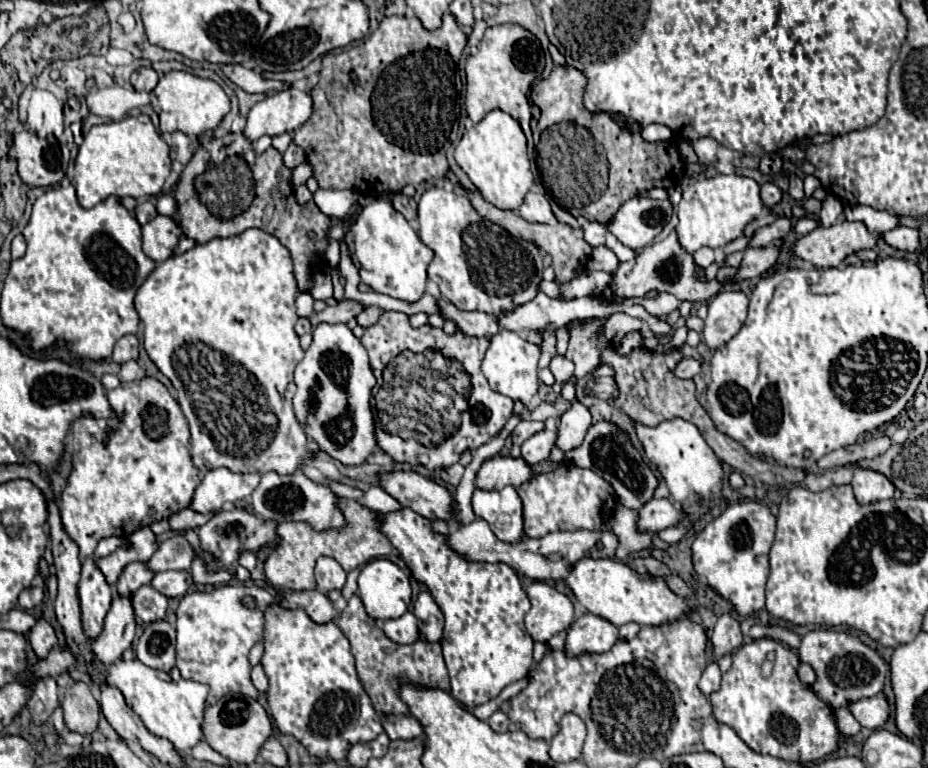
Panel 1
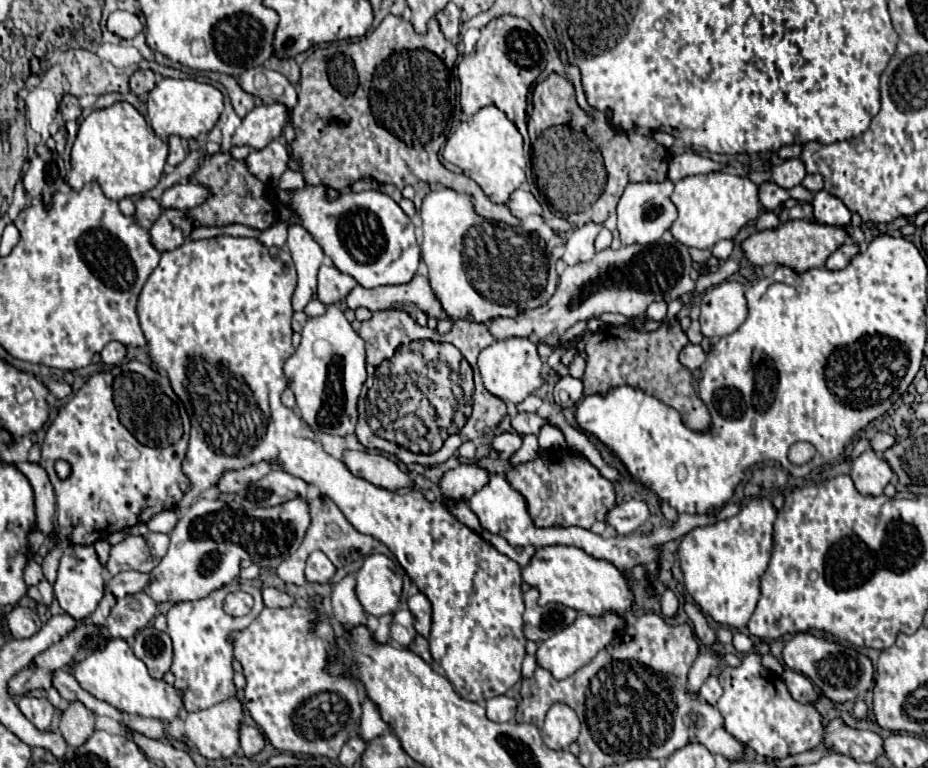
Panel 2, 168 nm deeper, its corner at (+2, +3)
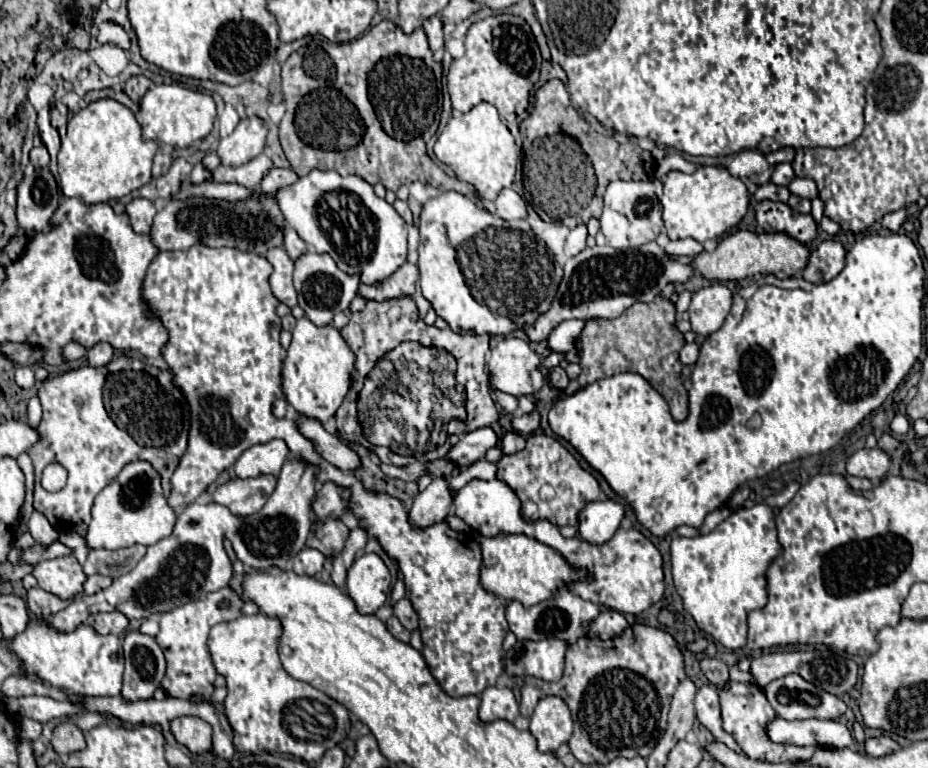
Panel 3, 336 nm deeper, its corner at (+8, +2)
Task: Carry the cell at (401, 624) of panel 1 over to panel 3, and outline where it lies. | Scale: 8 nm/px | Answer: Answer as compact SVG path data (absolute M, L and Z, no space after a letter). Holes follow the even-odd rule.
M388 618L388 622L386 622L386 626L388 626L388 630L390 630L390 634L396 638L396 640L400 640L400 642L404 642L404 644L408 644L410 642L410 632L398 622L398 618Z

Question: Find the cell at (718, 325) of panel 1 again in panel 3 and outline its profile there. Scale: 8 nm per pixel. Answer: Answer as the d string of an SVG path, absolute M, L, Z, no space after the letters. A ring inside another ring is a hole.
M716 282L694 292L692 304L688 308L692 332L710 336L714 330L718 330L724 324L730 306L732 306L732 292L728 290L726 284Z

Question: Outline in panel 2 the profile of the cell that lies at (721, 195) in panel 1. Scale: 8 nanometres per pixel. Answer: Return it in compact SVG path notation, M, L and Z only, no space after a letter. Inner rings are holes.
M712 171L706 175L690 175L676 183L672 193L672 203L678 209L678 217L672 223L672 235L686 247L710 249L720 239L732 239L760 213L758 187L748 177L728 175L722 171Z

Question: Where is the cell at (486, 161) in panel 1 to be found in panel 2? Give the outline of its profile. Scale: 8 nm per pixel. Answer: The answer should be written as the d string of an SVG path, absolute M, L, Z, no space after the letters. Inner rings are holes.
M494 105L482 107L454 131L454 135L446 143L444 159L460 167L464 175L474 179L492 203L506 203L508 197L526 182L528 161L523 137L516 125Z

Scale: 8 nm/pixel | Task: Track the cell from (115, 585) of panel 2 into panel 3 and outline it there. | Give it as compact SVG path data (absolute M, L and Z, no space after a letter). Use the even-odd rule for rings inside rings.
M96 574L96 576L88 576L82 588L84 588L84 594L96 594L98 590L104 590L106 586L110 586L110 582L112 578L102 578L100 574Z

